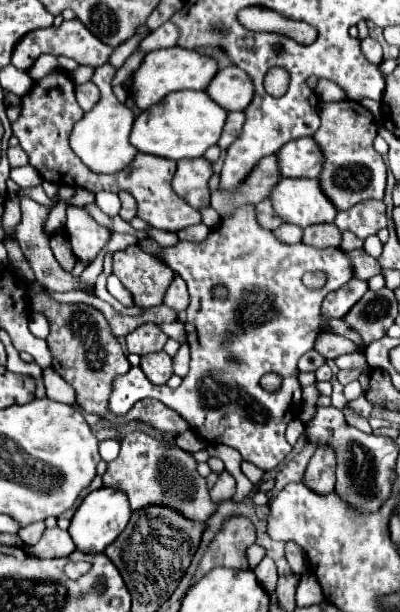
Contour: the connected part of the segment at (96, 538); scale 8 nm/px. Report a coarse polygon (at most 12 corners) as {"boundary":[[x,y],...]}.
{"boundary":[[100,487],[70,521],[78,551],[102,553],[124,531],[124,493]]}

